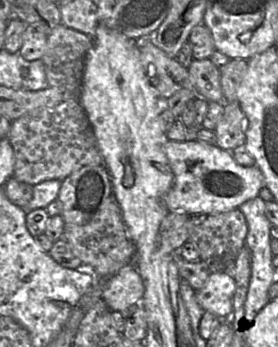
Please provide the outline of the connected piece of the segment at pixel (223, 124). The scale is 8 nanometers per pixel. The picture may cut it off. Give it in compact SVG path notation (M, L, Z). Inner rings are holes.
M225 103L214 133L216 146L225 151L233 151L236 147L245 145L245 115L238 103Z

